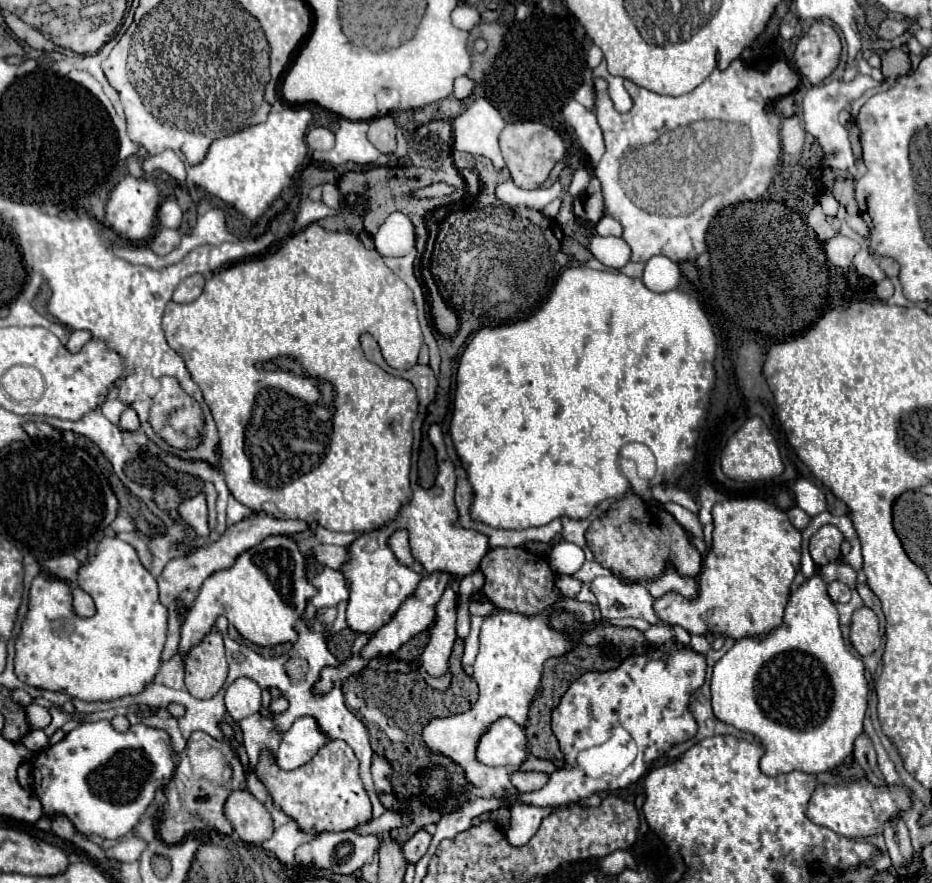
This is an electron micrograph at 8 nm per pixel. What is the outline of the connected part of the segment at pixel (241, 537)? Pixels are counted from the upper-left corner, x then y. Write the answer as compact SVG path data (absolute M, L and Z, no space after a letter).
M259 513L257 519L243 519L239 523L235 523L233 527L229 527L223 537L207 547L201 547L199 551L187 555L187 557L179 557L179 559L171 559L163 573L159 575L157 579L157 585L159 585L159 601L163 601L163 605L167 607L169 611L169 631L167 631L167 643L165 643L165 649L163 649L163 655L161 659L163 661L169 661L177 651L179 651L179 635L181 635L181 617L177 613L177 599L183 599L183 603L187 607L193 605L193 599L197 597L197 591L199 587L203 585L203 581L217 569L225 569L225 567L231 567L235 557L241 555L243 551L255 547L257 543L261 543L265 537L269 535L277 535L277 533L299 533L299 531L305 531L307 529L307 523L305 521L289 521L289 519L275 519L275 517L269 517L265 513Z

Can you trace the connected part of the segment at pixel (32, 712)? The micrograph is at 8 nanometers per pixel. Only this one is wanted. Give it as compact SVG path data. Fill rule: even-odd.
M31 703L31 705L25 707L25 713L27 713L27 719L29 719L29 723L31 723L33 729L45 729L51 723L49 711L45 707L41 707L41 705Z

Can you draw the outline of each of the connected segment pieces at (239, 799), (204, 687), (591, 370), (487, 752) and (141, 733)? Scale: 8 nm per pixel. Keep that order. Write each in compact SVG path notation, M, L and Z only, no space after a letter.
M247 789L231 791L225 803L225 817L235 827L235 833L247 843L263 843L273 833L271 813Z
M209 631L185 657L185 687L195 699L211 699L227 679L227 657L219 633Z
M569 267L563 271L563 275L559 277L559 281L555 283L549 299L546 299L541 306L539 311L533 312L527 319L522 319L516 322L513 322L508 325L499 325L499 327L483 327L475 333L475 337L469 341L469 345L465 347L461 359L459 359L459 369L457 369L457 389L455 389L455 407L453 407L453 421L451 421L451 439L453 439L453 445L455 445L455 451L469 475L469 481L473 485L473 505L471 505L471 515L487 515L487 525L491 527L501 527L501 529L527 529L527 527L541 527L541 525L547 525L551 523L553 519L557 517L563 517L563 515L569 515L569 517L575 517L575 519L583 519L591 513L591 509L603 501L603 499L619 499L621 495L624 495L626 491L630 488L627 488L627 479L625 475L621 473L619 469L619 453L623 449L623 445L627 443L643 443L647 445L653 455L655 455L655 461L657 461L657 481L651 481L651 485L657 485L661 481L669 481L669 483L675 483L675 479L679 479L681 475L689 468L691 461L697 457L696 452L696 441L697 441L697 431L699 427L703 425L705 421L705 413L707 413L707 407L709 407L709 399L711 399L711 389L713 389L713 381L715 381L715 371L713 371L713 359L715 359L715 352L717 350L717 339L713 332L713 327L709 323L709 319L695 297L683 293L683 291L667 291L667 293L653 293L649 291L641 279L633 279L633 277L627 277L627 275L615 275L615 273L609 273L609 271L595 271L595 269L587 269L587 267Z
M501 717L493 721L487 733L479 737L477 761L483 765L517 769L525 759L527 759L525 733L509 717Z
M99 719L77 725L59 743L37 753L33 789L47 817L65 815L81 833L119 839L139 823L155 793L171 781L173 773L173 745L171 737L163 737L163 729L139 723L119 733L111 721Z

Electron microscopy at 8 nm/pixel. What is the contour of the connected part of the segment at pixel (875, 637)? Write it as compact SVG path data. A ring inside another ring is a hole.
M861 607L851 619L851 645L859 655L871 655L881 645L879 621L869 607Z

